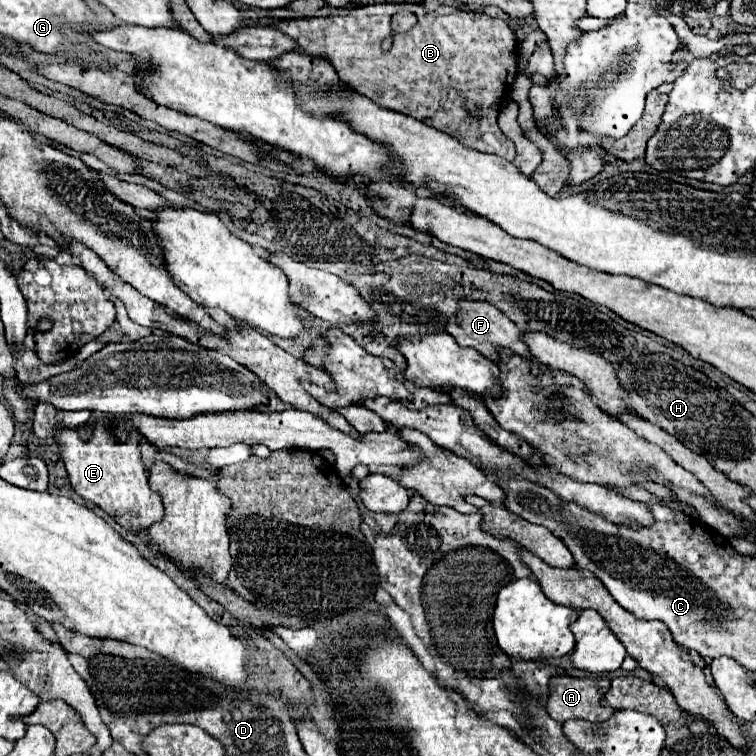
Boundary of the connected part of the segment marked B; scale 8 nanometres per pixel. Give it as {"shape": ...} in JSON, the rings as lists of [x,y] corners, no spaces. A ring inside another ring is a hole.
{"shape":[[[376,3],[368,7],[356,7],[352,11],[332,11],[320,17],[292,19],[276,27],[294,37],[304,53],[328,57],[336,67],[340,79],[360,95],[372,99],[376,105],[424,121],[426,125],[456,137],[466,147],[480,149],[484,153],[496,153],[508,161],[514,161],[514,143],[500,131],[496,123],[498,107],[508,97],[510,85],[518,75],[516,33],[506,23],[502,23],[502,19],[492,19],[484,13],[462,11],[458,7],[446,5],[440,5],[432,13],[424,13],[418,3]],[[396,11],[416,13],[416,25],[406,33],[394,33],[390,29],[390,17]],[[386,37],[392,37],[394,43],[392,49],[384,53],[380,49],[380,43]]]}

